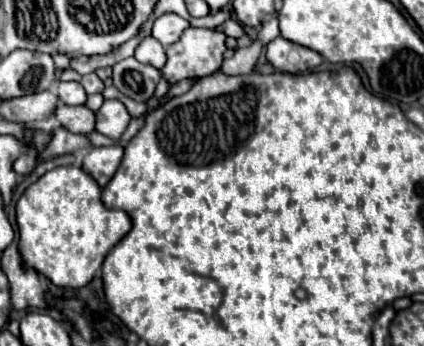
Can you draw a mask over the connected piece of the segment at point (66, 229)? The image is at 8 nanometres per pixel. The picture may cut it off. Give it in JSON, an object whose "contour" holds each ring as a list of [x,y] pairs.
{"contour":[[[74,165],[56,167],[30,185],[16,203],[16,223],[24,269],[46,275],[60,289],[88,285],[108,251],[132,227],[126,211],[106,209],[102,205],[98,183]]]}

